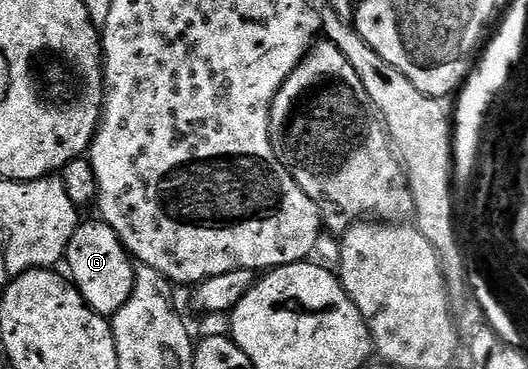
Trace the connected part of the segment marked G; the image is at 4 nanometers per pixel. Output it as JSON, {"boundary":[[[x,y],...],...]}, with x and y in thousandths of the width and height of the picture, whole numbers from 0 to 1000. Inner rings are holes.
{"boundary":[[[195,593],[180,596],[161,596],[146,610],[129,661],[125,740],[144,786],[155,799],[159,818],[186,856],[210,864],[231,832],[231,821],[246,810],[246,789],[254,789],[258,718],[242,678],[223,648],[220,629]]]}

